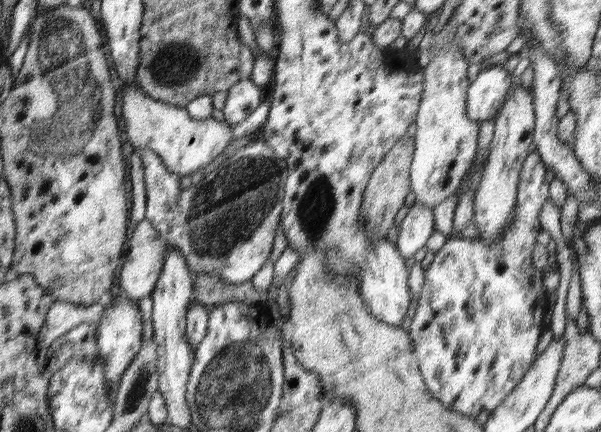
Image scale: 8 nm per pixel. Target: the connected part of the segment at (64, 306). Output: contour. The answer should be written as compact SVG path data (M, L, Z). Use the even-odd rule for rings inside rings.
M109 289L101 299L86 306L66 301L54 301L38 333L38 353L44 353L51 347L53 341L81 323L95 322L97 324L106 305L113 299L113 293L119 295L121 299L125 297L121 289Z

